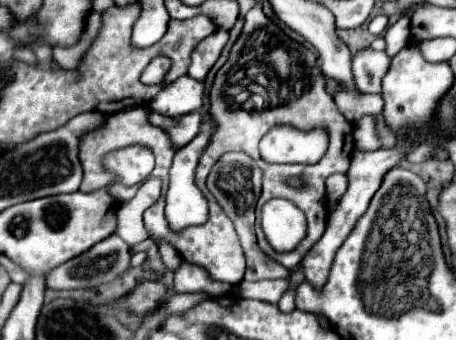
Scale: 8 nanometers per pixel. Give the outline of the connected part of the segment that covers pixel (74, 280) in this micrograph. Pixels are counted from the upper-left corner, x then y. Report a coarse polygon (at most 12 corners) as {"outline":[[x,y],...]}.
{"outline":[[104,238],[54,268],[46,286],[90,288],[130,266],[128,244]]}

